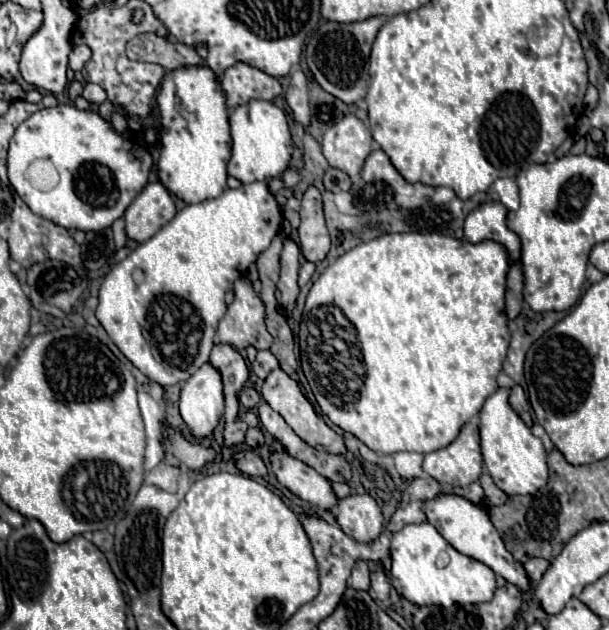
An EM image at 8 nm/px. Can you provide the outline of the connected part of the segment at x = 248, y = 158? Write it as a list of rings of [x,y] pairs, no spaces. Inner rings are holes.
[[[251,100],[247,104],[247,114],[249,114],[249,126],[239,124],[239,108],[235,108],[229,116],[229,128],[231,128],[231,158],[227,162],[229,176],[235,176],[243,184],[281,176],[287,170],[293,148],[285,112],[277,108],[273,102]]]

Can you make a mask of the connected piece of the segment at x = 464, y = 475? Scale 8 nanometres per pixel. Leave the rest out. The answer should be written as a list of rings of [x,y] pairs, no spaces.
[[[475,422],[465,424],[457,440],[447,448],[425,454],[423,468],[441,484],[469,486],[471,482],[477,482],[483,468],[479,426]]]

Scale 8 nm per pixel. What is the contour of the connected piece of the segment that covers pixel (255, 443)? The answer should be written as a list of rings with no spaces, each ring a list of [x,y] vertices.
[[[249,428],[249,430],[247,430],[247,440],[245,440],[245,444],[251,446],[251,448],[263,446],[263,444],[265,444],[265,436],[263,436],[261,428]]]

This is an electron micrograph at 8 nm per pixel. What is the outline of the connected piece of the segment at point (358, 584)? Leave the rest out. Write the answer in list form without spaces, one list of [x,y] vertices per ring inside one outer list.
[[[359,560],[353,568],[353,574],[351,574],[351,586],[355,590],[369,590],[369,568],[367,568],[367,562]]]

